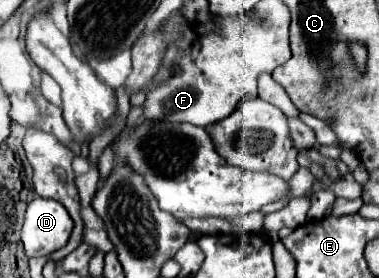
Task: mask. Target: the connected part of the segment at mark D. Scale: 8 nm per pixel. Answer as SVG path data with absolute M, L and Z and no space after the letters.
M35 198L25 212L23 222L23 246L29 258L49 256L51 252L63 248L71 236L73 220L69 212L57 200Z

